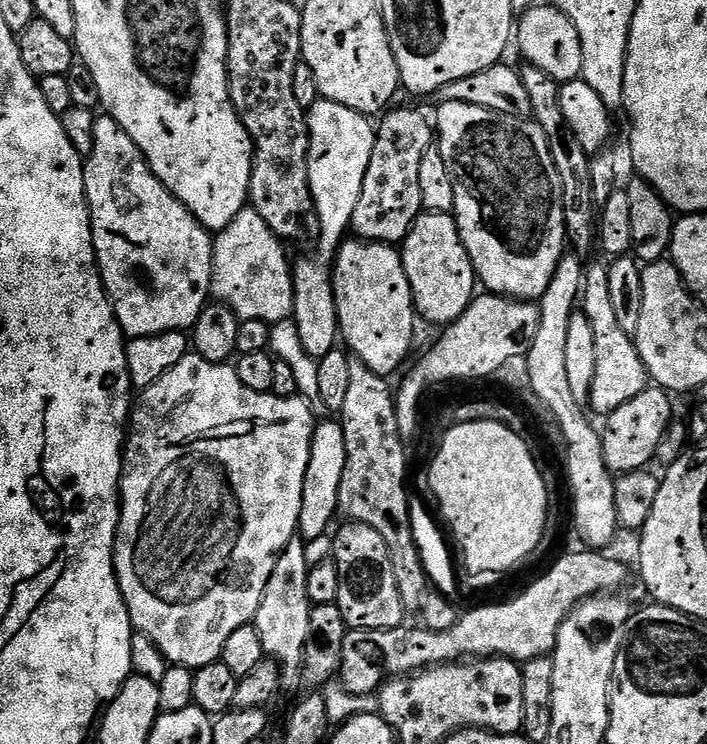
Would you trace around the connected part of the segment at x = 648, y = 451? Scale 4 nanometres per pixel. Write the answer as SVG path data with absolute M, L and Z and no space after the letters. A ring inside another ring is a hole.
M649 386L638 394L638 398L630 398L626 406L618 406L603 421L602 454L609 472L623 474L625 472L639 472L647 469L651 460L657 459L656 451L662 438L668 432L668 427L674 422L672 416L673 397L659 386Z

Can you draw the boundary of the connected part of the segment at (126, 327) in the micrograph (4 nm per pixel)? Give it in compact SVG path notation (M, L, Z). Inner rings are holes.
M100 114L94 122L94 150L84 160L84 193L88 199L88 209L92 215L92 241L96 251L96 264L100 267L100 277L104 279L104 289L108 291L108 298L112 301L112 309L125 337L153 336L163 332L183 332L190 330L198 322L205 304L209 303L212 291L212 245L213 233L209 232L186 210L186 206L168 189L161 180L154 175L152 167L144 160L144 156L138 150L134 138L122 130L122 126L110 115Z

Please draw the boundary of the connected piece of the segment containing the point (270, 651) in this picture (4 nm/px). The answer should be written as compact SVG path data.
M294 535L274 564L274 571L263 591L262 602L255 612L253 624L262 639L267 657L275 660L280 667L281 683L298 684L302 678L304 650L310 630L312 603L306 582L309 580L311 565L306 562L306 542L300 535Z

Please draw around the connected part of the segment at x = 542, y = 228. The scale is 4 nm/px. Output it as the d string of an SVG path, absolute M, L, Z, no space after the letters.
M443 101L441 108L434 115L434 128L438 133L438 147L446 167L450 170L450 178L454 178L454 215L460 231L462 242L470 254L470 262L476 271L477 281L484 284L489 293L506 296L510 300L539 301L546 294L546 286L550 286L550 278L554 278L554 270L560 257L566 252L566 233L564 231L564 211L562 210L562 182L558 178L558 170L554 170L554 158L550 158L550 150L546 147L546 134L529 118L510 118L506 114L498 114L494 110L486 110L482 106L470 106L466 102Z

